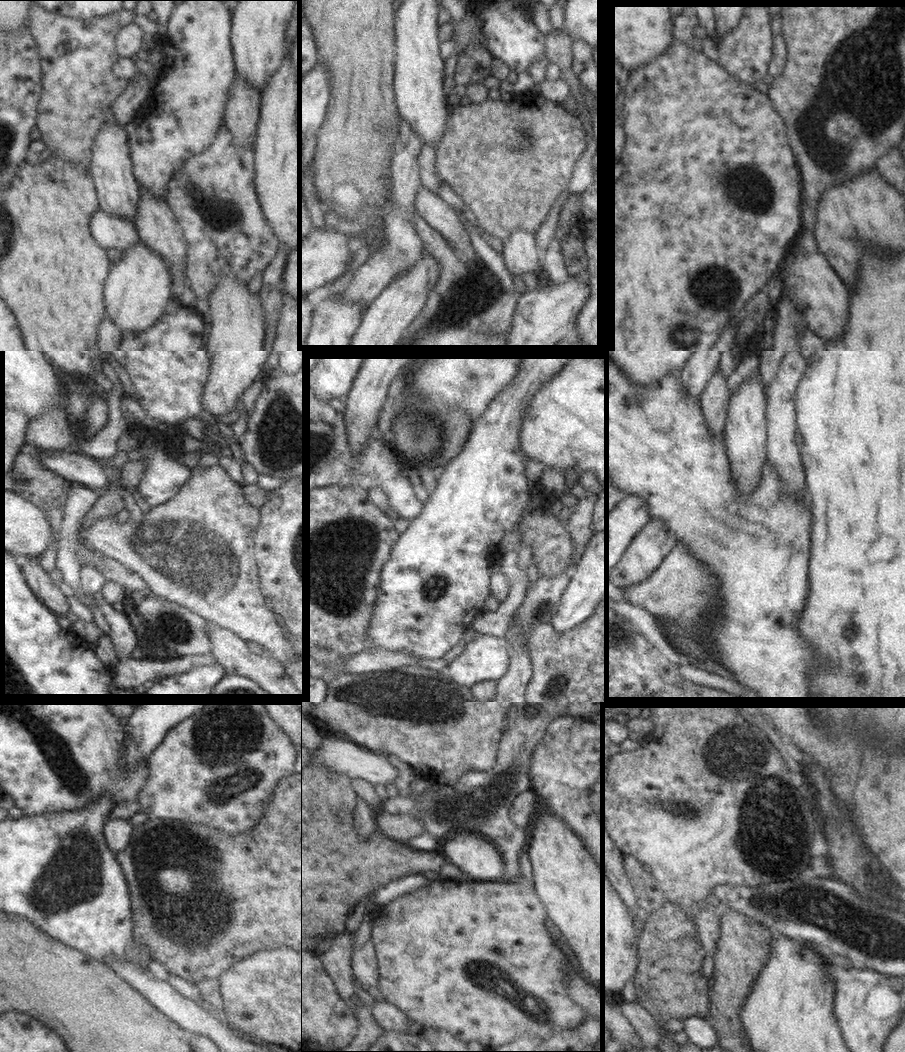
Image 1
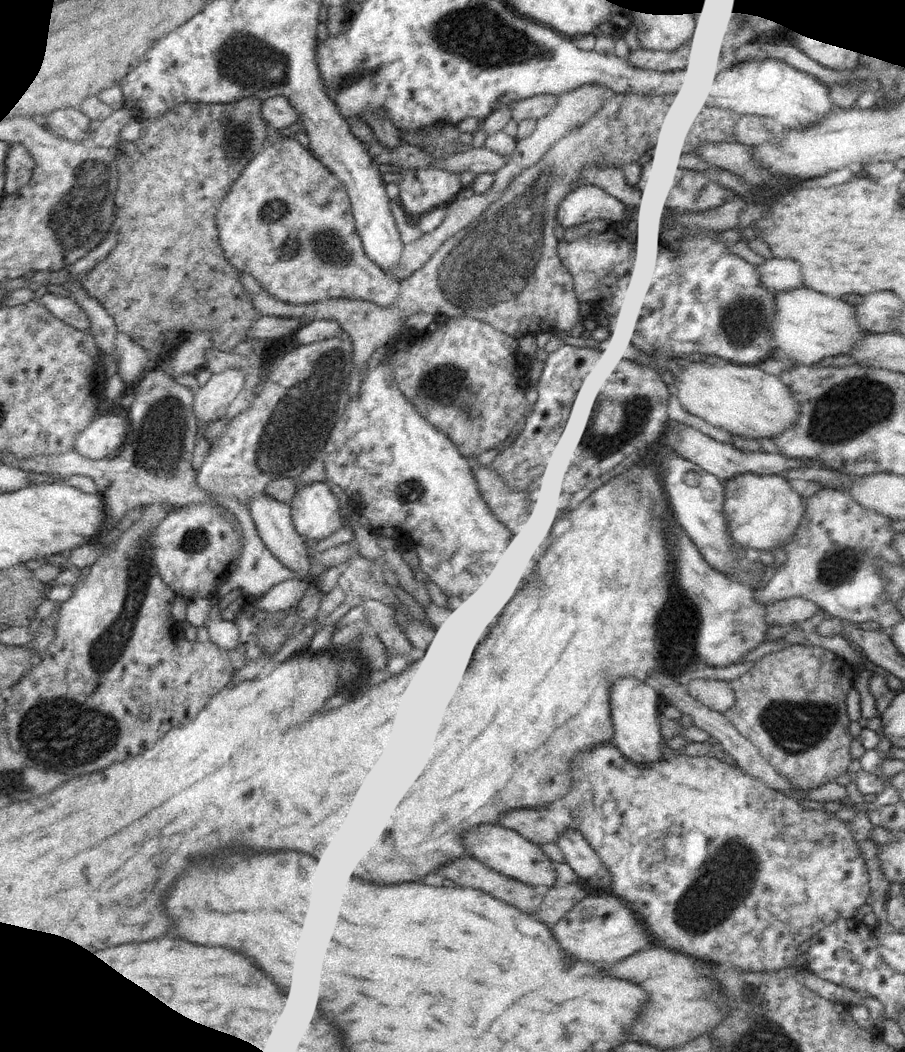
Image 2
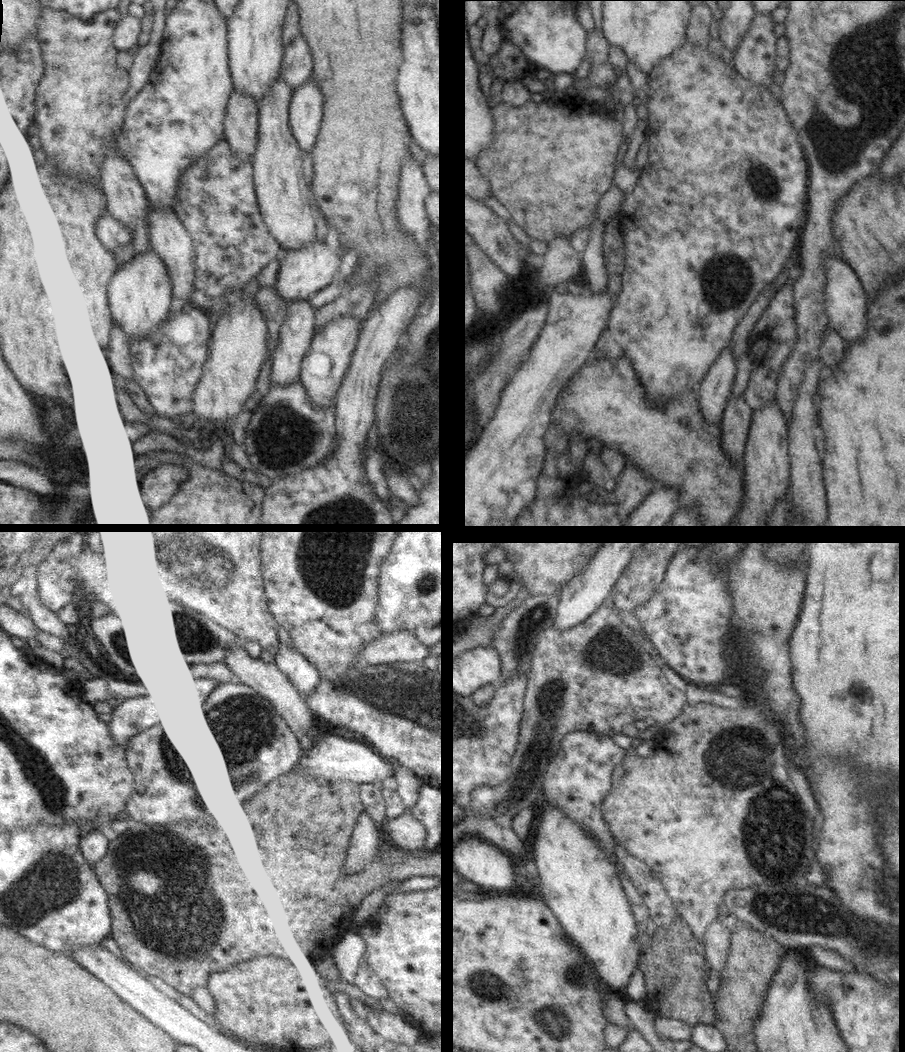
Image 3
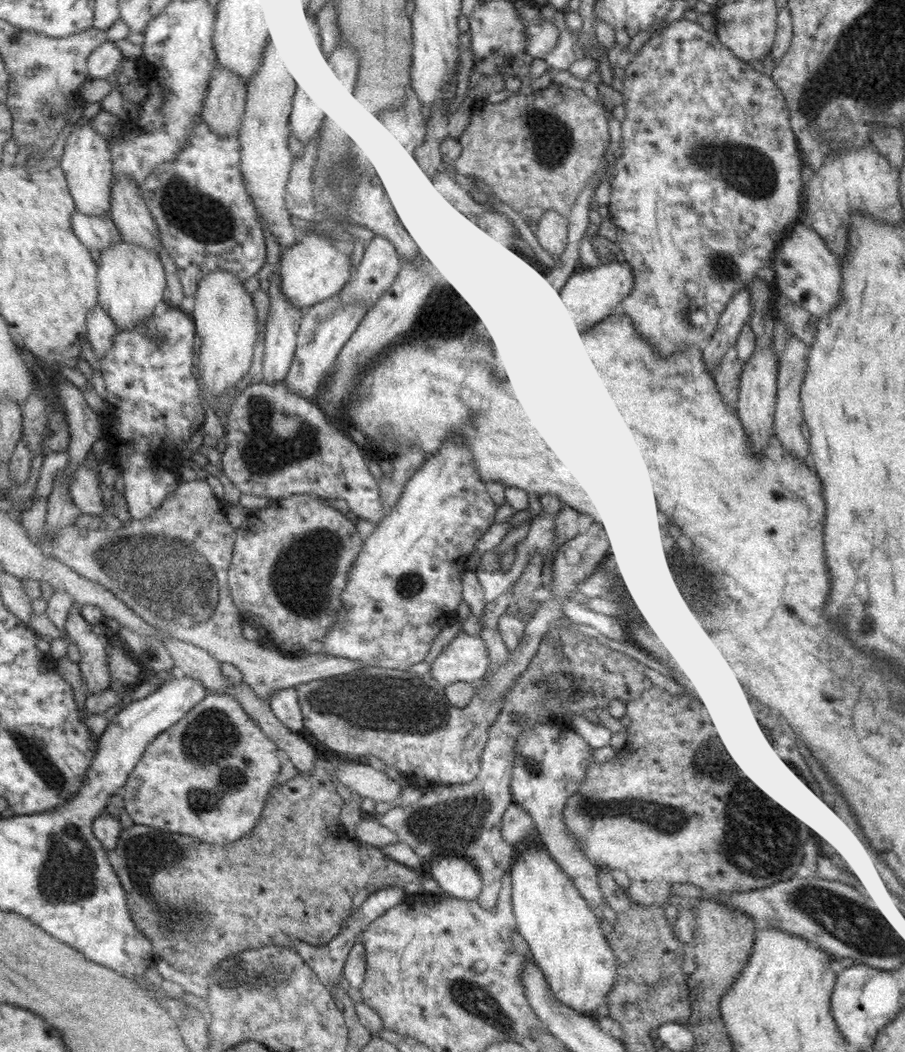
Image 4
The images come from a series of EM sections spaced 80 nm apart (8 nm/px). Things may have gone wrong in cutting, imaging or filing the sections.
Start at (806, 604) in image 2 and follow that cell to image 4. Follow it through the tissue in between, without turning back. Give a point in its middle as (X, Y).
(447, 190)

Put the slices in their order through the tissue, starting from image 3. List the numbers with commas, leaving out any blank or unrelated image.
3, 1, 4, 2

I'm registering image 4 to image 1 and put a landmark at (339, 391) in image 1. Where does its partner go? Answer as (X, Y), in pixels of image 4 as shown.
(310, 396)

